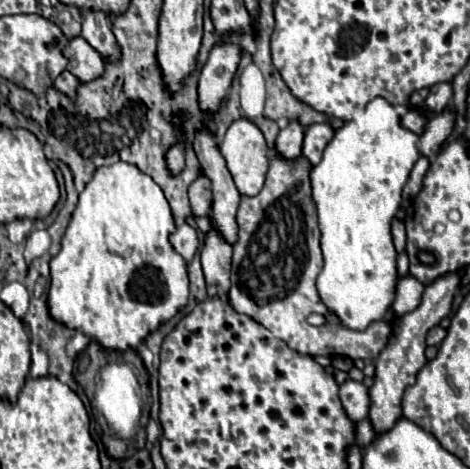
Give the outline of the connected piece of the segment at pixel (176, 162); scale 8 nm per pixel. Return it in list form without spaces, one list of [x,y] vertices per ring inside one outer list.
[[[178,144],[178,146],[170,148],[166,160],[168,160],[168,168],[170,168],[174,174],[180,172],[180,170],[184,168],[184,152],[182,152],[182,146]]]

